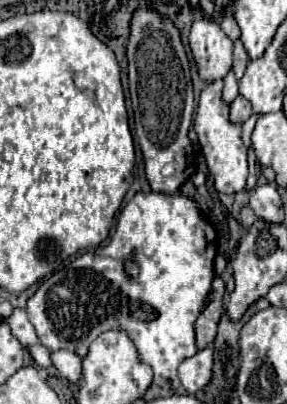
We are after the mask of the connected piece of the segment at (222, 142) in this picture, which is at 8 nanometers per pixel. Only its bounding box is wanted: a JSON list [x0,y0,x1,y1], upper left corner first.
[194,79,248,193]

